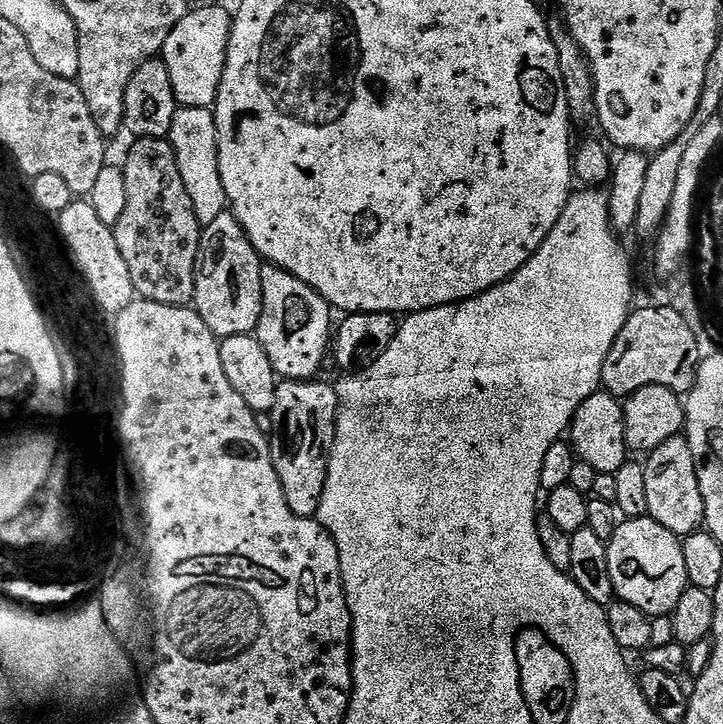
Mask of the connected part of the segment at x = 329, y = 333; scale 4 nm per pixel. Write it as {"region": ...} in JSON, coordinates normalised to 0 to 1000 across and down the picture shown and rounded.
{"region":[[[367,363],[362,369],[362,439],[357,445],[357,450],[353,456],[353,467],[361,478],[368,483],[368,489],[373,494],[373,506],[379,506],[383,521],[396,525],[429,525],[444,518],[444,508],[447,506],[447,497],[456,490],[456,477],[462,470],[462,442],[459,448],[459,435],[462,435],[462,427],[459,421],[451,419],[440,405],[427,392],[418,390],[418,384],[412,384],[407,378],[401,378],[396,373],[390,373],[382,365]]]}

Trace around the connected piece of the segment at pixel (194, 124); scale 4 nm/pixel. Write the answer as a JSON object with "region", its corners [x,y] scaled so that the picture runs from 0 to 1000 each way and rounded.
{"region":[[[245,148],[235,192],[246,218],[246,236],[252,239],[252,251],[257,251],[257,268],[263,268],[263,279],[268,279],[274,307],[279,312],[296,307],[296,301],[302,301],[302,296],[317,286],[315,269],[307,257],[307,240],[302,235],[297,153],[293,149]]]}

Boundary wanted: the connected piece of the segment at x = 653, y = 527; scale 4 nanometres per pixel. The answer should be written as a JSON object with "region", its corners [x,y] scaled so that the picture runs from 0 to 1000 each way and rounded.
{"region":[[[877,713],[864,717],[849,732],[849,743],[840,747],[841,769],[844,771],[844,798],[849,798],[849,815],[862,833],[882,837],[895,851],[925,851],[938,837],[938,826],[953,812],[949,793],[949,771],[943,771],[946,753],[942,742],[934,740],[921,727],[916,727],[900,713]]]}

